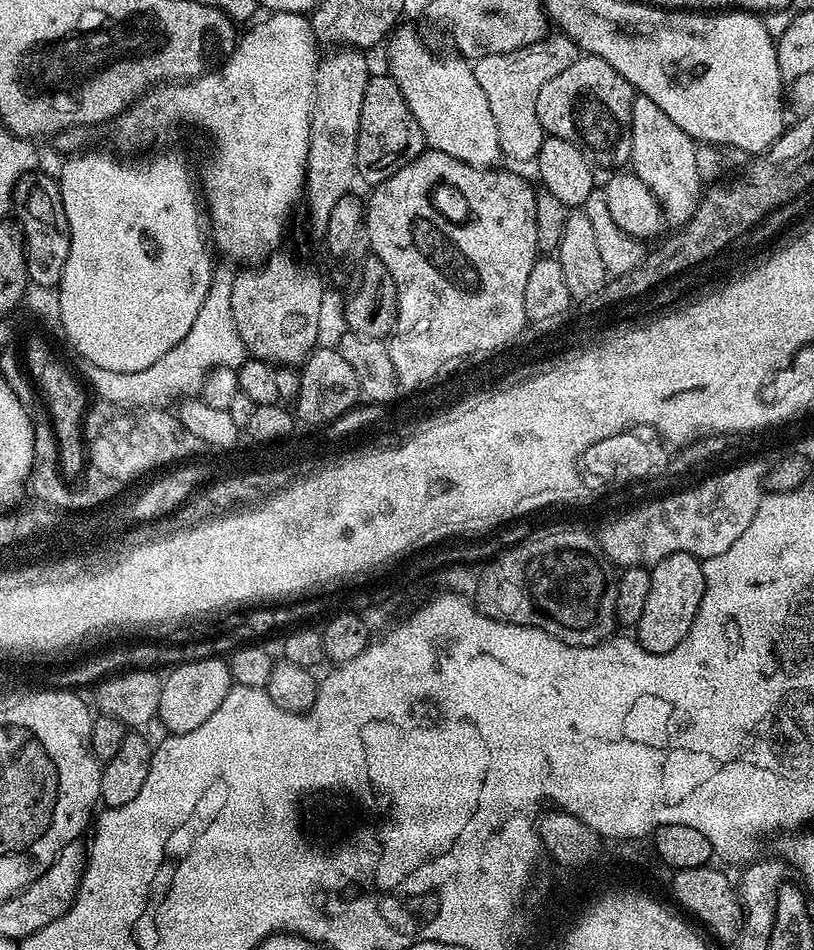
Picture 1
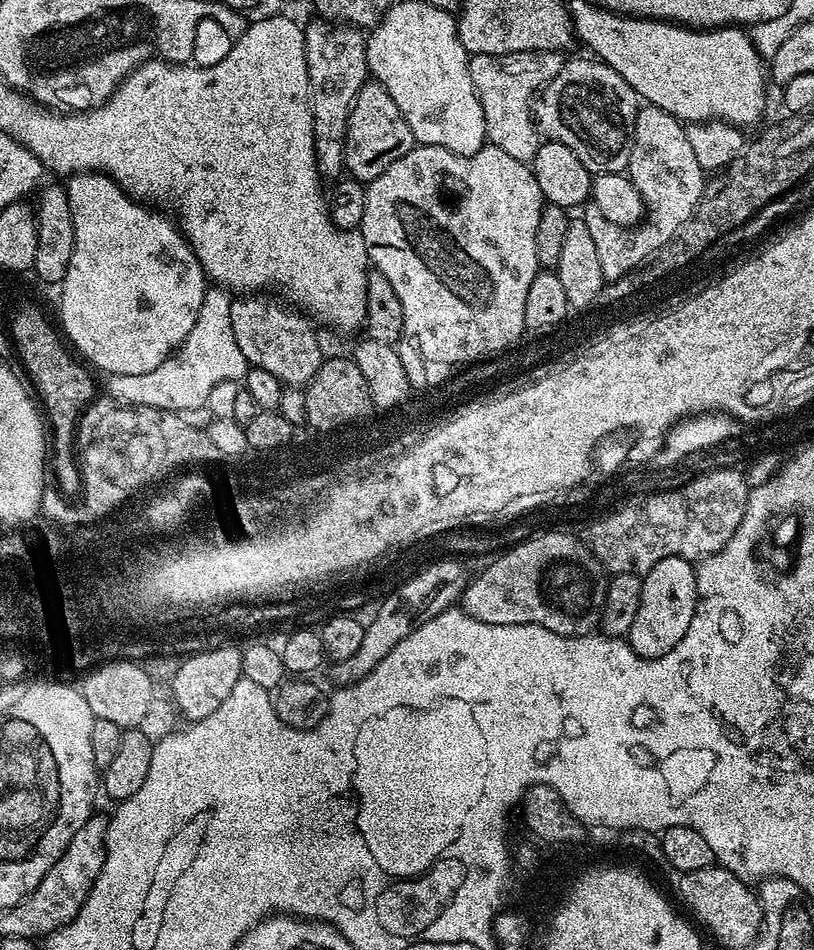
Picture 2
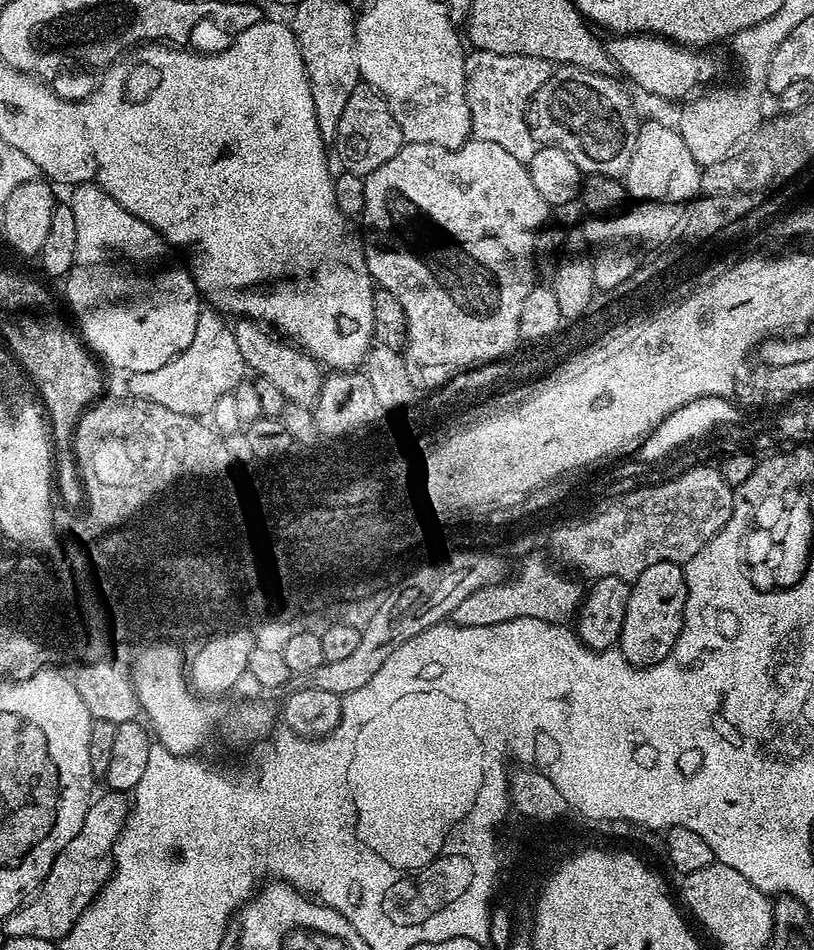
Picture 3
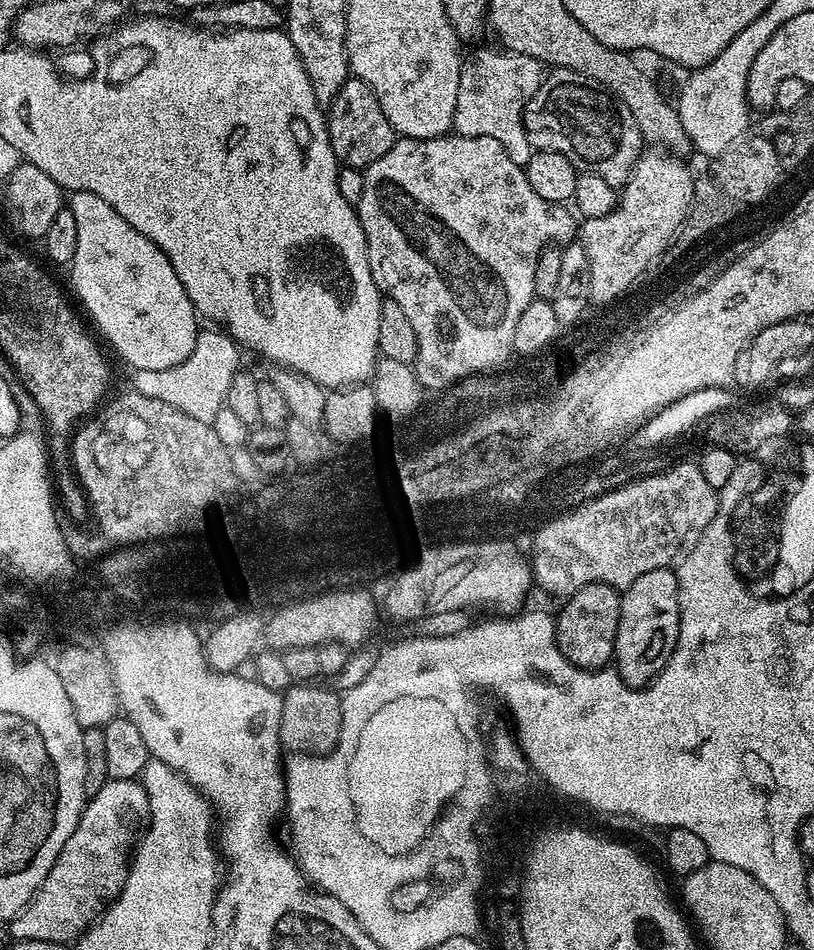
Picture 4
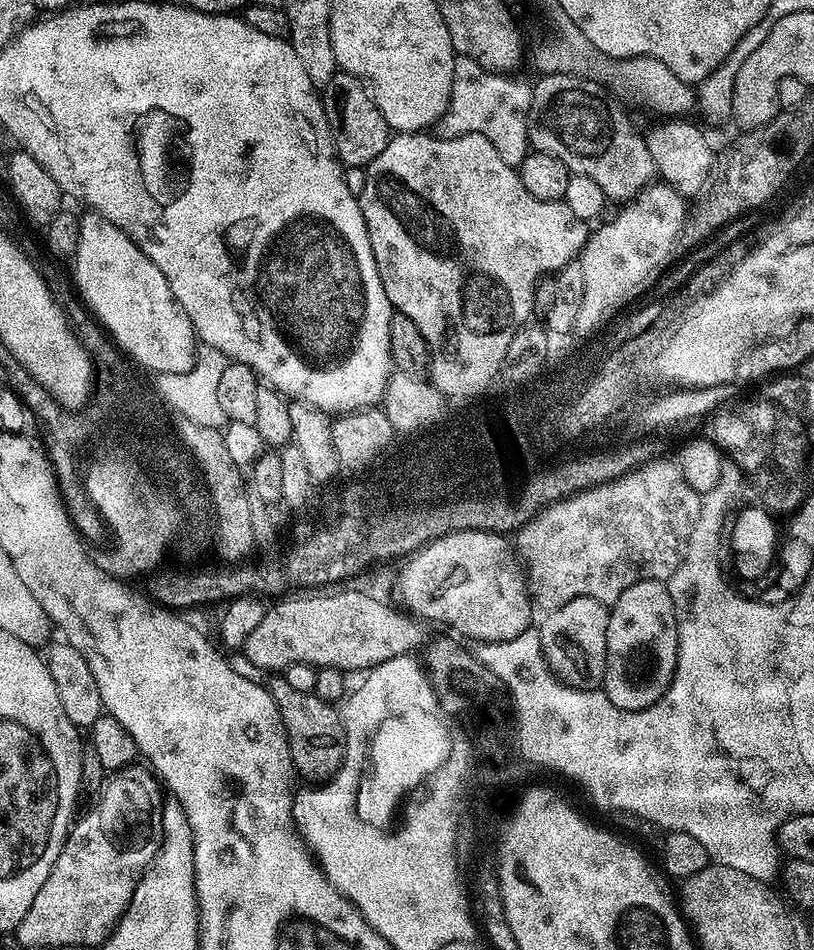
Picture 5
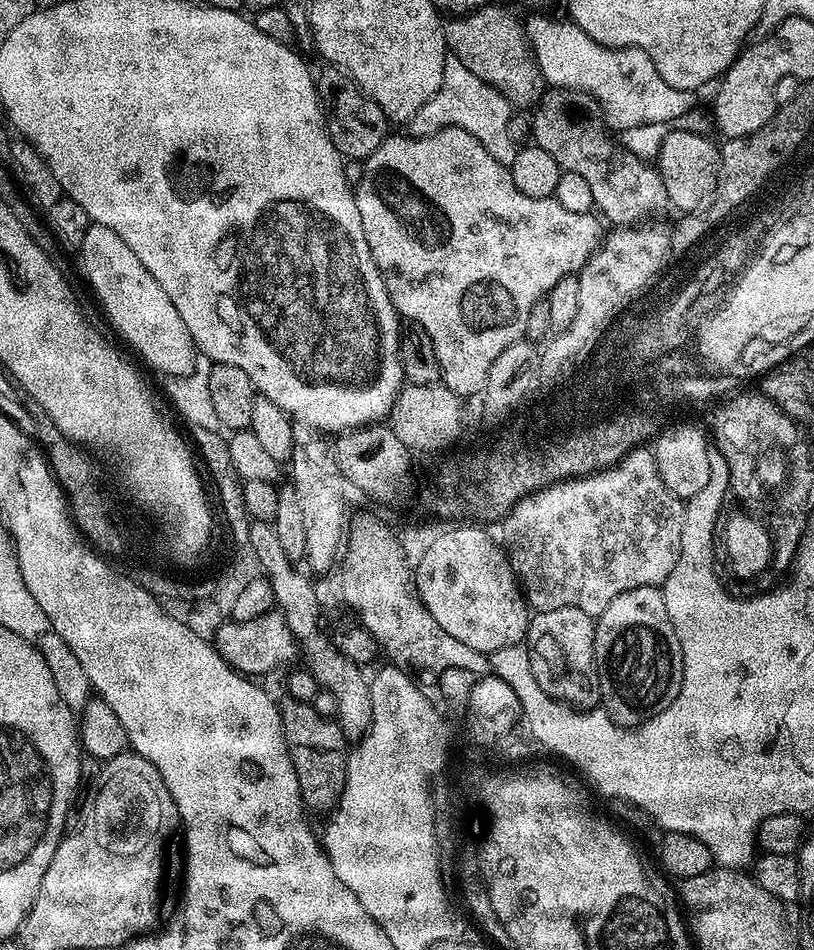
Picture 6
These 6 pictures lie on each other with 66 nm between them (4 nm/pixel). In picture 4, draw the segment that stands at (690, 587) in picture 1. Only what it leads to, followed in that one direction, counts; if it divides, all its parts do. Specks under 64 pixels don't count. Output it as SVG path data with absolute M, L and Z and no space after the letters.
M672 568L650 570L650 574L642 574L642 578L634 578L632 585L623 589L614 649L614 670L629 688L642 688L646 684L651 684L655 676L668 665L668 659L672 657L672 652L676 649L679 629L678 582Z

